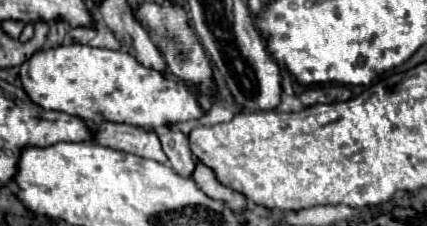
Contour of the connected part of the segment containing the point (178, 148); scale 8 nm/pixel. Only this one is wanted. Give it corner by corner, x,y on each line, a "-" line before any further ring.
177,132
177,134
163,134
159,136
161,138
161,146
163,146
163,152
167,154
169,162
171,162
171,168
189,178
193,176
193,170
195,170
195,158
187,146
187,136

